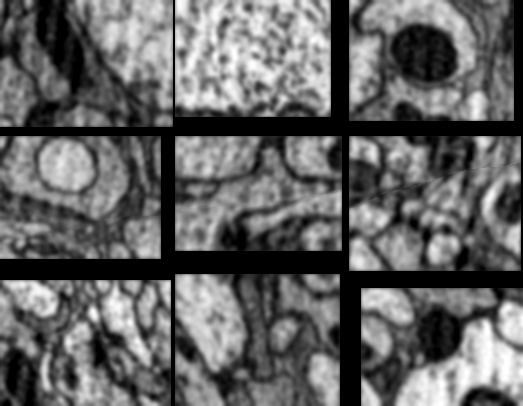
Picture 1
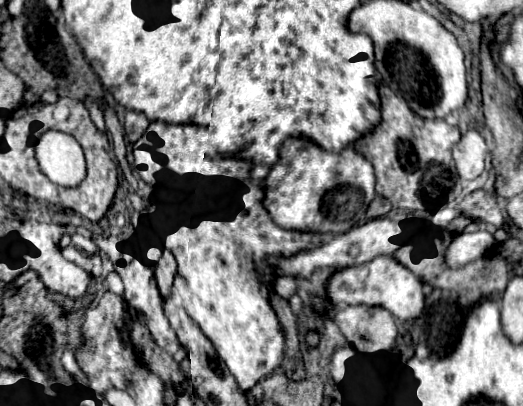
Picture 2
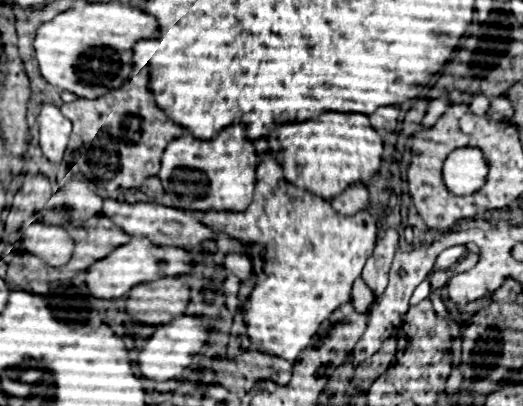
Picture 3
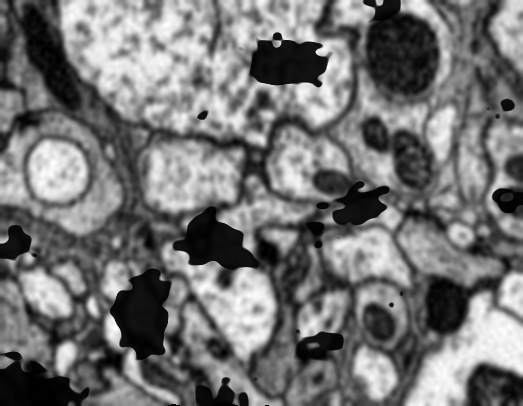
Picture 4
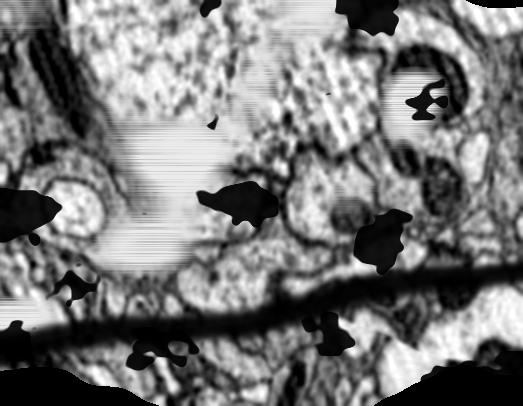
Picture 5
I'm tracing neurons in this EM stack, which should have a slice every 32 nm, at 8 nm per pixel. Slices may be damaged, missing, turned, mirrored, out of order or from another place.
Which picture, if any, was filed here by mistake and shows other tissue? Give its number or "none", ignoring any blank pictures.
none

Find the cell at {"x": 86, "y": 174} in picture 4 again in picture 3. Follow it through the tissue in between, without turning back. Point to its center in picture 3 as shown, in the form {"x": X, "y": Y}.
{"x": 465, "y": 170}

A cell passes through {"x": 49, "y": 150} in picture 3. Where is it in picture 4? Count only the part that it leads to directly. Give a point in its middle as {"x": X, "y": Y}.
{"x": 439, "y": 134}

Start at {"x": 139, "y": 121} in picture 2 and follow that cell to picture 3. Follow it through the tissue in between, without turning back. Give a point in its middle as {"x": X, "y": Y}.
{"x": 384, "y": 120}

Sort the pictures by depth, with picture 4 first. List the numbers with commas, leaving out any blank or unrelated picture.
4, 5, 1, 2, 3

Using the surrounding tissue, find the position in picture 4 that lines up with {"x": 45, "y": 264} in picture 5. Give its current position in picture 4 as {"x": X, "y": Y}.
{"x": 41, "y": 247}

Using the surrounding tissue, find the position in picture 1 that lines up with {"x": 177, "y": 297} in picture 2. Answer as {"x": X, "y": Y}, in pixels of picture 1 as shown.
{"x": 157, "y": 326}

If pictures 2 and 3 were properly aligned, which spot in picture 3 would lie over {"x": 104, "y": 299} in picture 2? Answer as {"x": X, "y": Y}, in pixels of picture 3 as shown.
{"x": 427, "y": 311}

